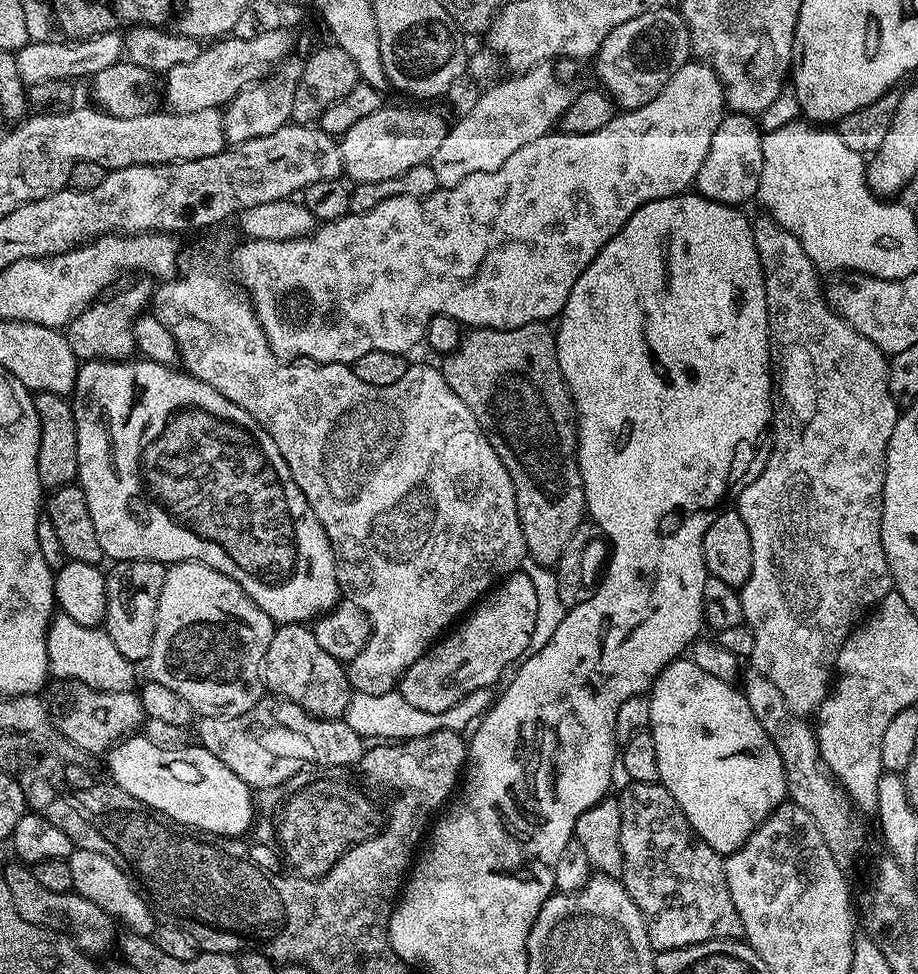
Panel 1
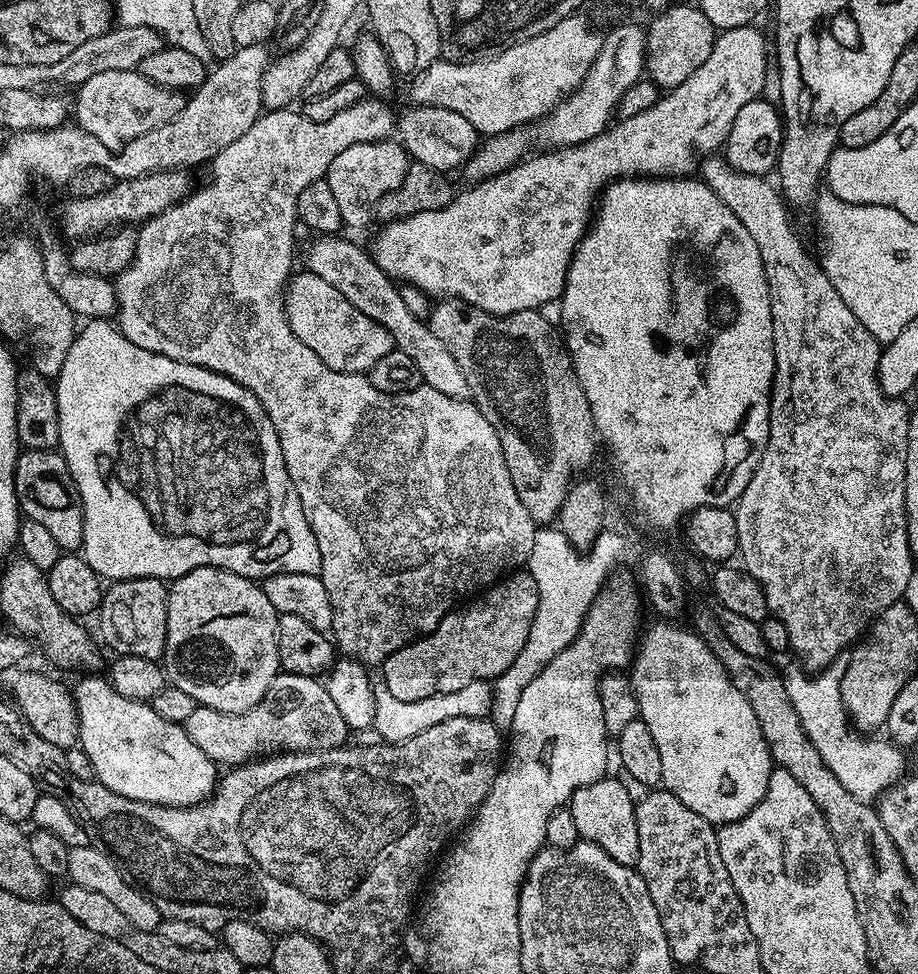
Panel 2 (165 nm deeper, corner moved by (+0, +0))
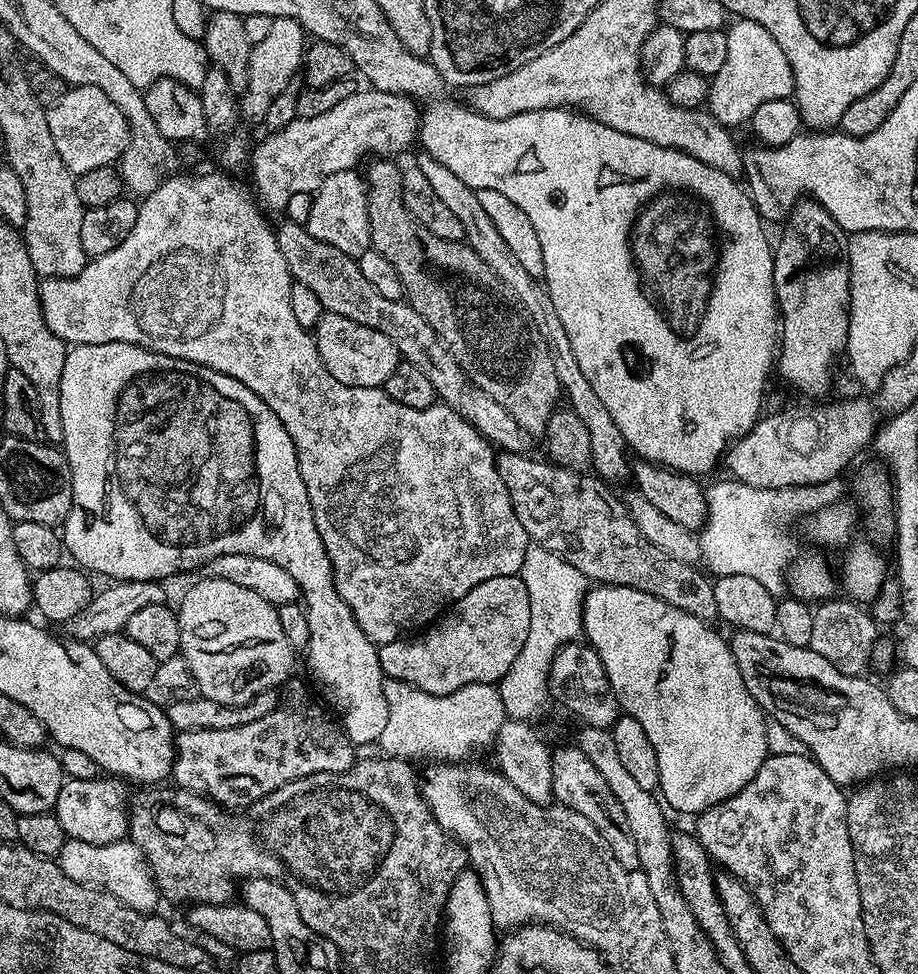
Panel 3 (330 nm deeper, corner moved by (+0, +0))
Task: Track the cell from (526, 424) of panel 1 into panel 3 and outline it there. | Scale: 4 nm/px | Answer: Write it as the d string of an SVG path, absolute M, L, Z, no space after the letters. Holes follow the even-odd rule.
M376 158L371 163L366 171L366 183L368 213L372 223L372 248L382 254L382 258L386 258L394 270L398 270L398 278L402 278L404 287L404 300L411 308L418 310L426 322L430 322L432 329L452 351L452 357L463 366L471 383L476 384L479 391L490 394L490 398L494 398L494 402L498 402L498 406L502 406L502 410L506 410L510 418L514 418L514 422L518 422L518 426L530 434L543 433L544 425L561 403L562 389L558 373L554 370L554 358L550 358L550 350L542 334L538 334L528 311L494 274L494 270L486 266L482 258L478 258L468 243L438 238L438 234L426 230L426 226L413 218L404 205L404 173L401 165L396 165L395 159Z

